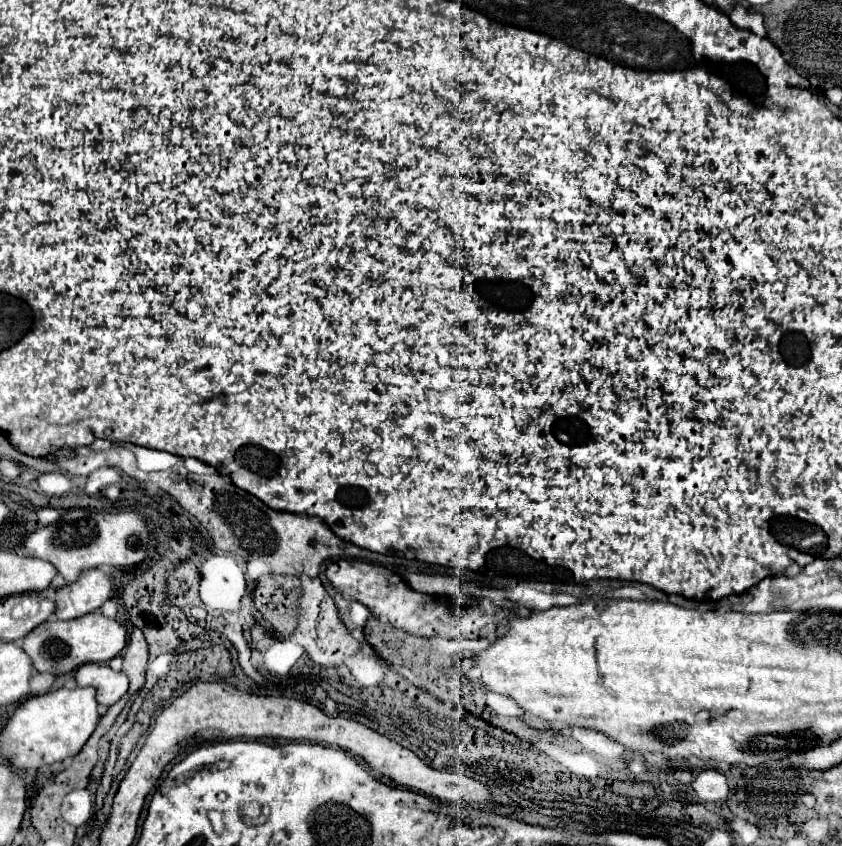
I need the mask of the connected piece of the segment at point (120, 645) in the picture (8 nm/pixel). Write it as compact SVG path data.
M100 611L70 621L48 619L22 639L22 649L32 659L34 669L52 675L66 675L84 663L106 663L114 659L124 649L124 645L126 645L124 627L118 621L104 617Z

